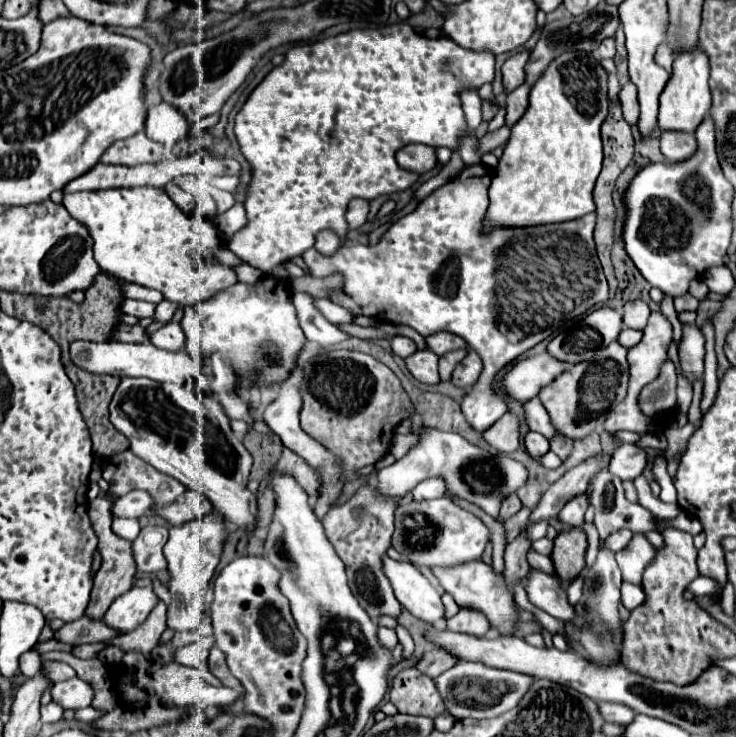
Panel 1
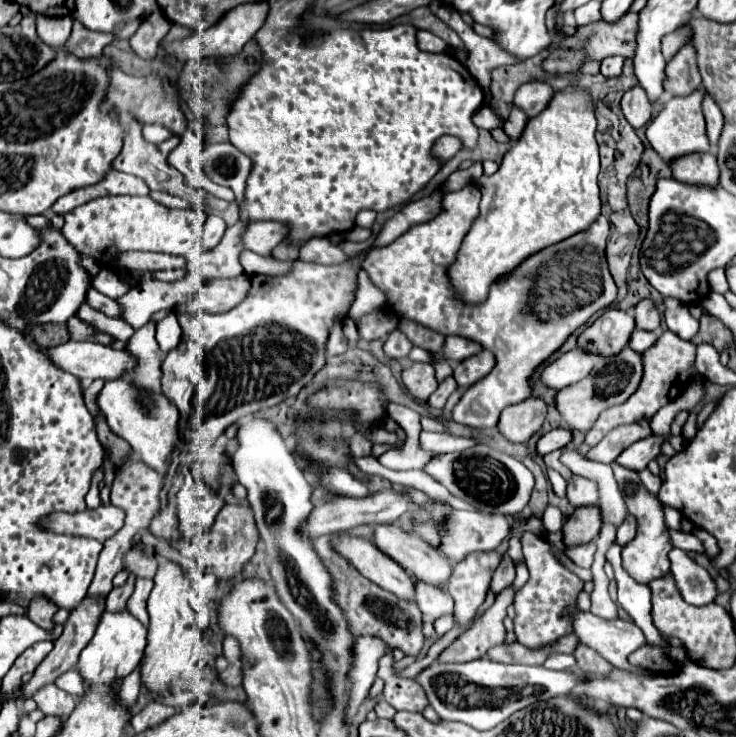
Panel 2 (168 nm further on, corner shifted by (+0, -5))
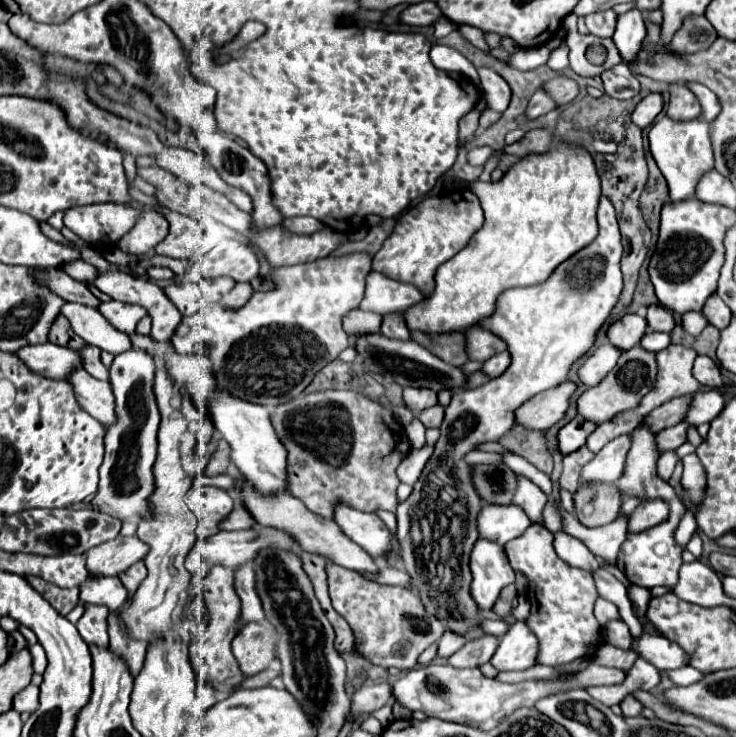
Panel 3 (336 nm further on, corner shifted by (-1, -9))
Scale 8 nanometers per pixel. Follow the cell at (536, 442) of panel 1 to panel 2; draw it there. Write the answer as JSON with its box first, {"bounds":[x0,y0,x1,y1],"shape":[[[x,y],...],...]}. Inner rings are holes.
{"bounds":[536,429,572,455],"shape":[[[554,429],[554,431],[550,431],[550,433],[546,433],[546,435],[540,437],[540,441],[538,441],[538,445],[536,445],[536,451],[538,451],[538,455],[546,455],[546,453],[550,453],[550,451],[556,451],[556,449],[568,445],[570,439],[572,439],[572,437],[570,437],[570,431]]]}

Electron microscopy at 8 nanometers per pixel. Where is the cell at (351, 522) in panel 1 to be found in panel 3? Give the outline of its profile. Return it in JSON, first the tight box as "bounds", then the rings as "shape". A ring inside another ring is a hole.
{"bounds":[327,563,445,669],"shape":[[[327,563],[329,575],[329,595],[333,601],[333,609],[349,623],[355,633],[355,651],[361,653],[373,665],[383,669],[413,669],[417,665],[417,657],[433,643],[437,643],[445,631],[443,623],[431,617],[421,601],[411,595],[405,587],[389,587],[369,583],[359,577],[355,571],[345,567],[337,567]]]}

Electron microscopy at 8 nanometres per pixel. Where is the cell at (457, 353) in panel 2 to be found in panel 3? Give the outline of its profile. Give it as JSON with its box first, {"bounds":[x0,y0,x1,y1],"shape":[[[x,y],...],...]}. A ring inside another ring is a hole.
{"bounds":[465,327,507,361],"shape":[[[483,327],[467,329],[465,337],[467,337],[469,359],[475,359],[475,361],[487,361],[489,357],[507,349],[507,343],[501,337],[495,337],[495,333]]]}

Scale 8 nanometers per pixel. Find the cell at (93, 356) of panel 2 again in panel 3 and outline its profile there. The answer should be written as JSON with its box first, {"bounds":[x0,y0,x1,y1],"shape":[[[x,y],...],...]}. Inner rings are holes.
{"bounds":[15,343,81,379],"shape":[[[55,343],[29,345],[15,351],[15,355],[19,357],[19,361],[27,365],[27,369],[47,379],[65,379],[71,371],[81,367],[81,359],[77,351]]]}

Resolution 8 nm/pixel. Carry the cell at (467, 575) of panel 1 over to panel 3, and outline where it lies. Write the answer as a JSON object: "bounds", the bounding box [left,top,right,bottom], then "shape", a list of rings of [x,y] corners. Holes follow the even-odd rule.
{"bounds":[333,503,397,559],"shape":[[[337,503],[333,519],[339,529],[351,541],[361,545],[373,559],[383,559],[385,551],[389,551],[391,545],[397,547],[397,539],[391,537],[377,513],[363,513],[357,509],[349,509],[349,505],[345,503]]]}

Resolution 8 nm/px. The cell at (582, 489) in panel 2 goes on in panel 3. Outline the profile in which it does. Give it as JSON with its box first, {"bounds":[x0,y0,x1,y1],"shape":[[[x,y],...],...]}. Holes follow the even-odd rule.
{"bounds":[581,435,631,483],"shape":[[[621,435],[613,439],[583,467],[581,479],[595,483],[615,483],[623,475],[623,465],[629,447],[631,447],[631,435]]]}

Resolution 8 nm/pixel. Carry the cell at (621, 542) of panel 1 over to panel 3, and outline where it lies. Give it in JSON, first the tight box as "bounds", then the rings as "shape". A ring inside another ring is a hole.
{"bounds":[629,499,669,531],"shape":[[[651,499],[651,501],[643,501],[629,519],[629,531],[643,531],[649,529],[651,525],[663,523],[669,517],[669,505],[663,499]]]}

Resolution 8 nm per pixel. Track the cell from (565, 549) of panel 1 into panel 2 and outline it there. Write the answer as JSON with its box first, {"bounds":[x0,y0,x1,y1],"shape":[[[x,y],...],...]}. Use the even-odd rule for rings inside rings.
{"bounds":[562,507,600,547],"shape":[[[582,507],[576,509],[564,523],[562,535],[564,535],[564,545],[566,547],[576,547],[576,545],[586,545],[590,543],[598,531],[600,531],[600,511],[598,507]]]}

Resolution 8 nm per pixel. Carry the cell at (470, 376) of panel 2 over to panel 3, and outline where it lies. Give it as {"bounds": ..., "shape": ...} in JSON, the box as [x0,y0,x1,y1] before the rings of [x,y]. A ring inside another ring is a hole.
{"bounds":[483,351,511,377],"shape":[[[503,351],[503,353],[497,353],[495,357],[491,357],[489,361],[485,361],[483,363],[483,371],[489,377],[499,377],[499,375],[503,375],[507,371],[509,363],[511,363],[511,355],[507,351]]]}

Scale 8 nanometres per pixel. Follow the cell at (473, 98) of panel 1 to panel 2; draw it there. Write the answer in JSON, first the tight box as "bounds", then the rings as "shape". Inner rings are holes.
{"bounds":[472,107,502,129],"shape":[[[480,107],[474,115],[472,121],[476,127],[484,127],[484,129],[494,129],[494,127],[502,127],[502,123],[496,119],[496,115],[490,111],[490,107]]]}

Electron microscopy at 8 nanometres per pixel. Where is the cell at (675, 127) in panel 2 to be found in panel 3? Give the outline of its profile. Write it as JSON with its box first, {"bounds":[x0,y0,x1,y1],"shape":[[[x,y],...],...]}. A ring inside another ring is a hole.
{"bounds":[649,115,713,201],"shape":[[[665,115],[655,125],[651,125],[649,145],[651,145],[651,153],[653,153],[657,167],[661,169],[663,177],[667,179],[671,201],[683,201],[683,199],[693,197],[697,181],[703,177],[703,173],[711,171],[711,167],[713,167],[709,125],[699,123],[699,121],[677,123]]]}

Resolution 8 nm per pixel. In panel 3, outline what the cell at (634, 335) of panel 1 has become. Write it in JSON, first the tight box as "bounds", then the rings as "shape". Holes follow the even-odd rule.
{"bounds":[641,331,671,353],"shape":[[[647,331],[647,335],[641,339],[641,347],[653,353],[663,351],[667,345],[671,345],[671,335],[659,331]]]}

